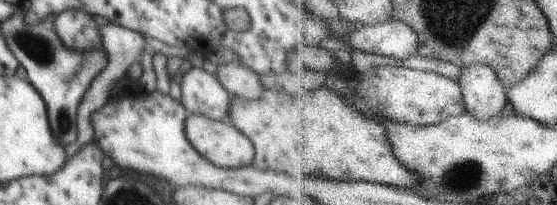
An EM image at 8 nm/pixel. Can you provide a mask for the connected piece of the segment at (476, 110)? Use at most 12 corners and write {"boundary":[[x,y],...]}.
{"boundary":[[494,65],[462,70],[467,110],[503,116],[509,89]]}

